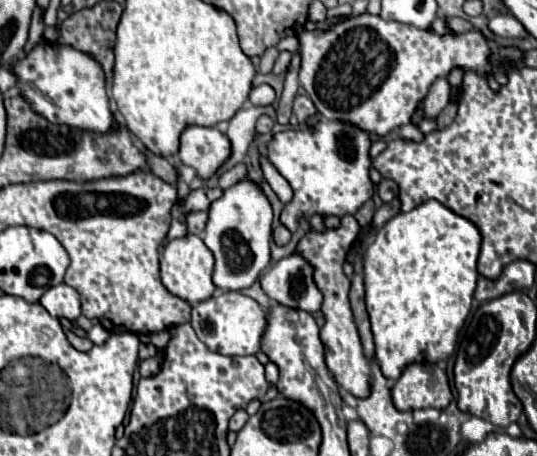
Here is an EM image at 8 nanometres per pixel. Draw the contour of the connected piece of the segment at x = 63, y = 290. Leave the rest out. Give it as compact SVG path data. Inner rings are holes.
M61 283L57 287L51 287L43 293L39 303L49 311L51 317L65 317L69 321L75 321L81 315L79 305L79 293L69 287L67 283Z

